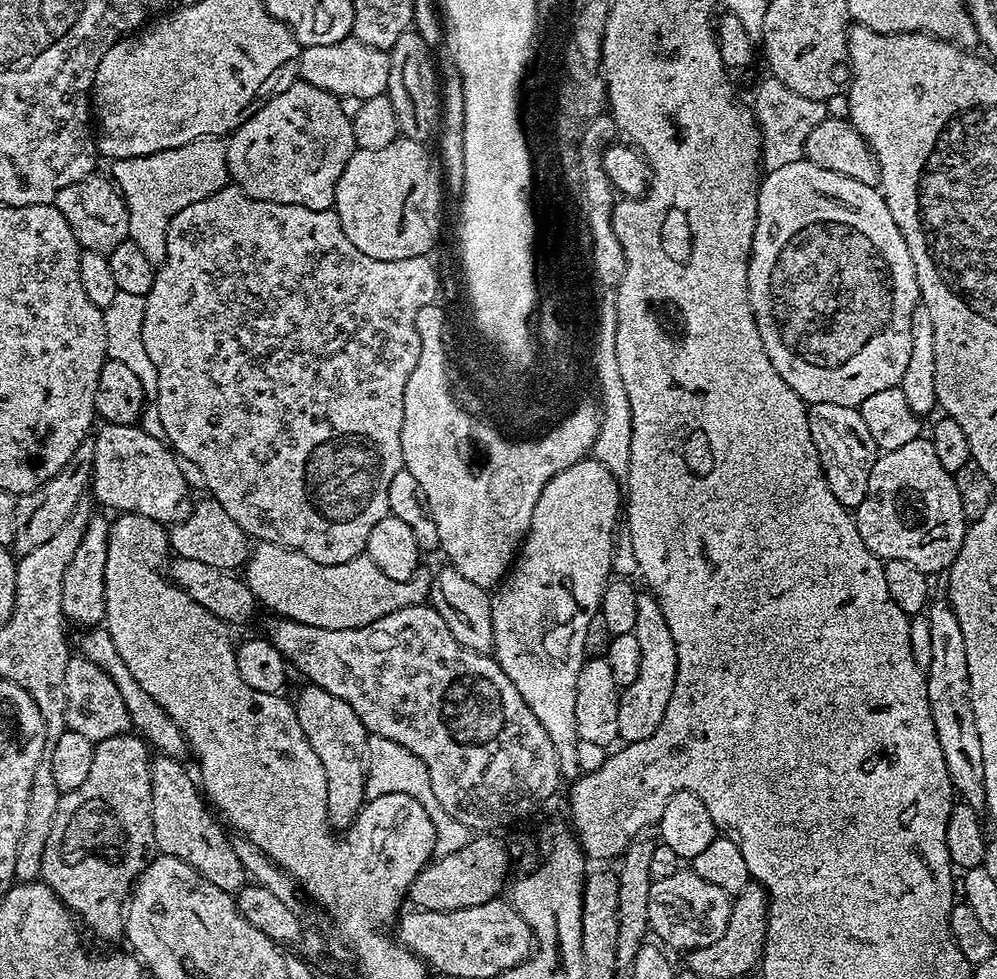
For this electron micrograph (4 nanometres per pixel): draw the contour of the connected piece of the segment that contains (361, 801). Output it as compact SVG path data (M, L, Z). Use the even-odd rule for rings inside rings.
M309 683L307 687L294 700L298 726L302 726L310 750L314 750L318 762L322 762L322 770L326 770L328 826L333 830L346 830L356 821L366 803L364 751L368 748L370 733L345 700L337 700L334 694L317 684Z

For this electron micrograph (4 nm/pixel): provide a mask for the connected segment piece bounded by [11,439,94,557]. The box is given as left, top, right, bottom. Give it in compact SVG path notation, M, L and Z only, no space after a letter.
M83 440L76 453L70 458L70 462L66 462L66 466L62 466L62 470L58 470L58 474L54 474L54 478L50 478L34 491L27 492L25 496L16 497L14 506L16 525L11 547L17 557L30 554L30 550L42 546L42 542L50 542L50 538L54 538L54 534L58 534L58 530L62 530L62 526L66 526L66 520L70 518L70 514L74 514L78 502L85 499L86 489L92 478L93 462L92 440Z

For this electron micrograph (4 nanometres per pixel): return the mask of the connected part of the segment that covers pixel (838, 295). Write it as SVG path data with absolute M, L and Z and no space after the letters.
M806 159L769 171L761 179L758 192L752 253L748 259L748 297L758 334L762 334L762 346L774 370L778 370L782 382L786 382L786 386L790 386L790 390L794 390L794 394L801 396L808 404L834 402L834 406L859 408L866 398L897 387L902 374L906 374L906 366L910 363L910 318L920 300L920 287L906 238L902 238L902 230L898 230L898 222L894 222L890 215L879 187L834 174L834 170L822 170Z

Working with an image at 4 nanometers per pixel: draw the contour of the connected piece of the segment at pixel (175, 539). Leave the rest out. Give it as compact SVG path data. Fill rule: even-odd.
M205 498L198 501L196 512L186 516L177 519L168 532L168 542L176 556L194 558L194 562L206 562L206 566L214 566L223 572L240 570L247 565L250 555L250 538L240 529L238 522L234 522L234 518L230 518L226 510L222 510L217 500Z

